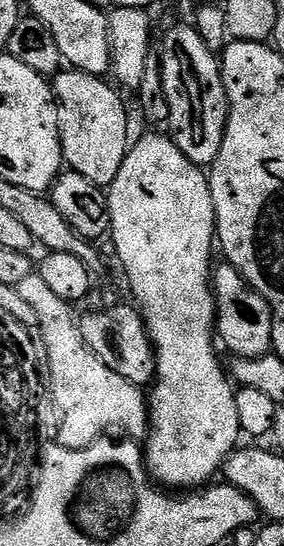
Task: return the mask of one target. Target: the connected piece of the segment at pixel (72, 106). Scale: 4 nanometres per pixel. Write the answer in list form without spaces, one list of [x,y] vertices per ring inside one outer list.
[[[74,69],[60,70],[54,76],[53,90],[59,108],[59,136],[64,164],[70,170],[81,173],[81,177],[93,181],[93,185],[110,188],[117,173],[121,173],[121,165],[129,150],[127,107],[118,95],[120,92],[106,78]]]

